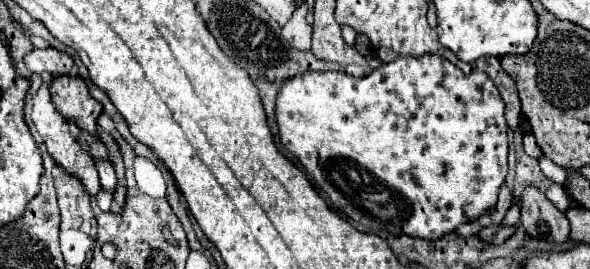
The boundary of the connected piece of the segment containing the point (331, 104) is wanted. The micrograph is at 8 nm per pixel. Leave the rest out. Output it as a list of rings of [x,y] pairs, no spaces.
[[[423,54],[417,58],[397,58],[395,62],[383,64],[373,70],[369,76],[353,78],[345,72],[311,72],[303,76],[295,76],[287,80],[277,96],[277,124],[283,146],[295,154],[305,170],[315,176],[315,184],[329,196],[331,204],[349,216],[351,220],[371,228],[373,232],[387,232],[387,234],[405,234],[411,238],[423,240],[437,240],[461,224],[477,220],[481,214],[491,210],[497,204],[497,194],[501,184],[507,176],[507,122],[503,116],[503,100],[499,90],[495,88],[493,80],[479,70],[471,74],[463,74],[457,66],[447,62],[437,54]]]

